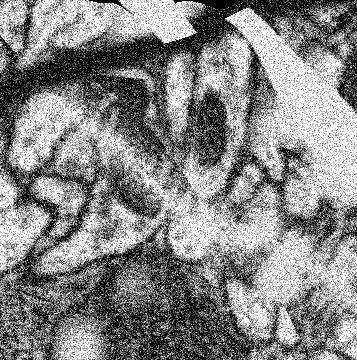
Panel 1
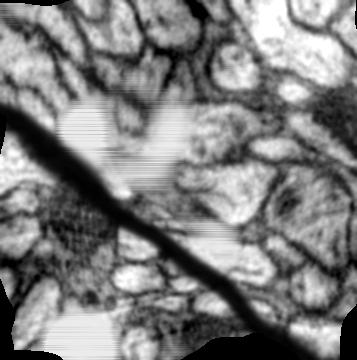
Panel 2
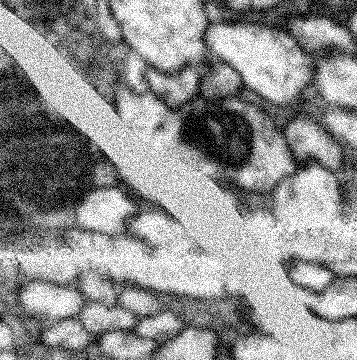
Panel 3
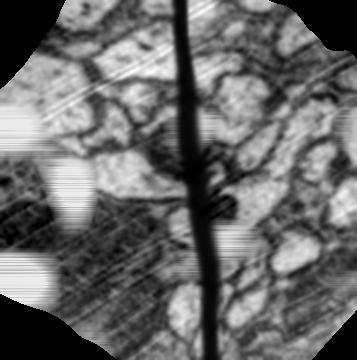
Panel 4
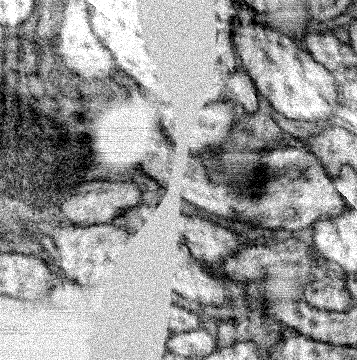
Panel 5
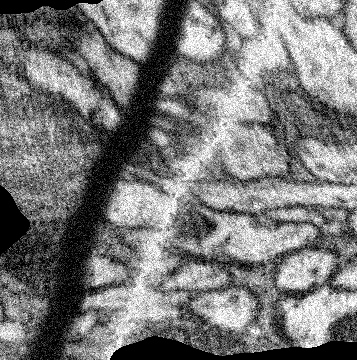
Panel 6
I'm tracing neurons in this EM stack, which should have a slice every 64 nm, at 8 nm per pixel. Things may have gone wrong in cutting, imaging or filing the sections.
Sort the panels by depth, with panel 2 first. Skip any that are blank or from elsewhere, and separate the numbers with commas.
2, 6, 1, 4, 3, 5

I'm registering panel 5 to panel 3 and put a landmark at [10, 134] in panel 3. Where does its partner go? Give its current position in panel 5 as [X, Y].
[6, 130]

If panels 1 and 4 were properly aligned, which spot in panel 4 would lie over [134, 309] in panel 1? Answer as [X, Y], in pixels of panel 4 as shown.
[93, 249]

